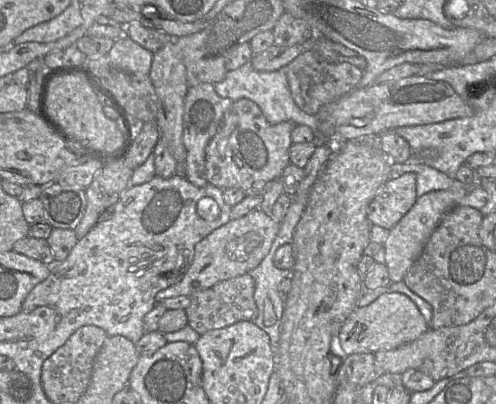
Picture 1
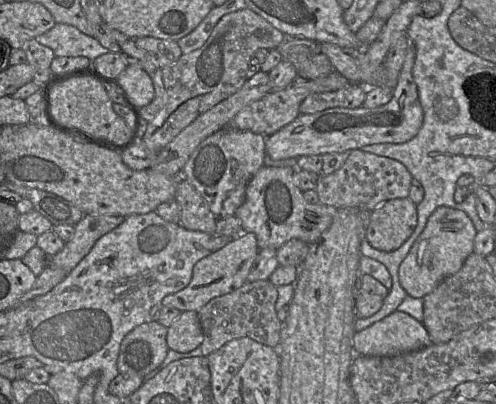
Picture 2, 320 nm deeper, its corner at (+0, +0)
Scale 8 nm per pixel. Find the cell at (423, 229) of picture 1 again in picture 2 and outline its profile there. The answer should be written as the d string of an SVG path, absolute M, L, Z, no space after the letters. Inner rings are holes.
M438 207L428 218L424 230L399 266L399 282L407 295L422 299L443 279L458 272L466 258L474 252L476 233L472 221L462 210Z

